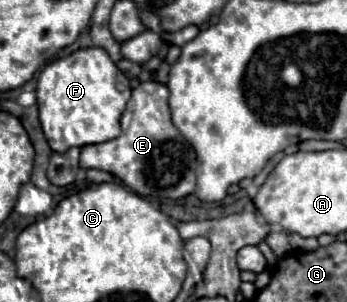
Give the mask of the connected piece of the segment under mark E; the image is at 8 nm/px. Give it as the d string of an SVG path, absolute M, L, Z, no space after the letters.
M151 79L137 85L121 117L121 135L105 143L81 147L81 167L103 169L143 197L179 199L193 193L197 167L195 151L171 123L167 97L169 91L159 81Z

